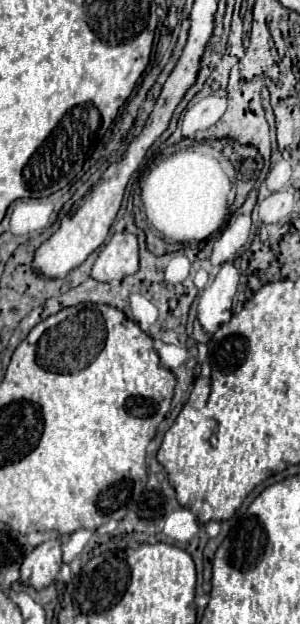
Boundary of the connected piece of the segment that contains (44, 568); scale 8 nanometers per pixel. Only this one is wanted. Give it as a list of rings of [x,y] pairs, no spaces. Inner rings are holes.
[[[51,538],[39,544],[21,564],[21,582],[41,590],[49,586],[61,568],[61,542]]]

